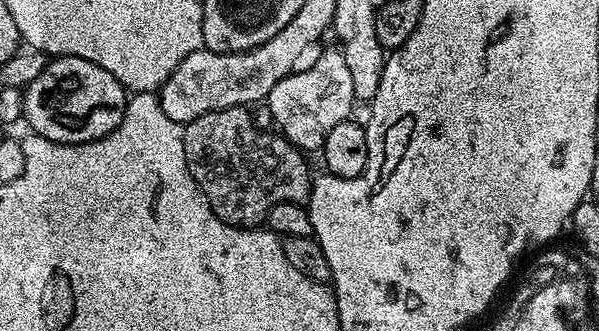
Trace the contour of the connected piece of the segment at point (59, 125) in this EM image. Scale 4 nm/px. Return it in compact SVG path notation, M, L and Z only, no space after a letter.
M64 56L49 60L45 67L28 86L24 87L23 95L23 120L27 122L33 134L50 139L51 142L78 142L96 141L109 134L120 125L127 108L128 93L118 79L100 67L92 60L82 59L78 56Z

